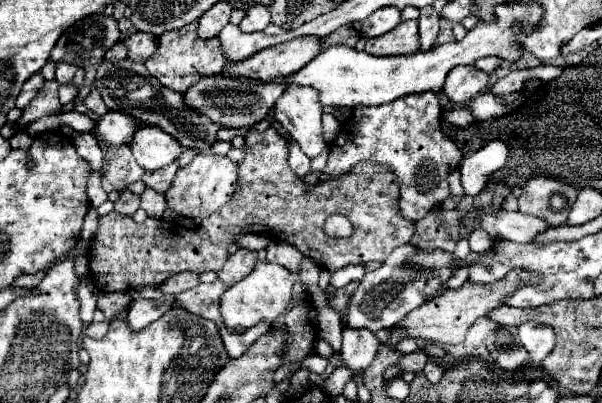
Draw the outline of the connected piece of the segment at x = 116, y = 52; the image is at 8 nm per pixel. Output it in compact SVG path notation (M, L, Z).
M119 40L117 46L113 46L113 48L109 48L109 50L105 52L105 60L109 60L109 62L117 62L117 60L121 60L121 58L125 58L125 56L127 56L127 52L125 52L123 40Z

